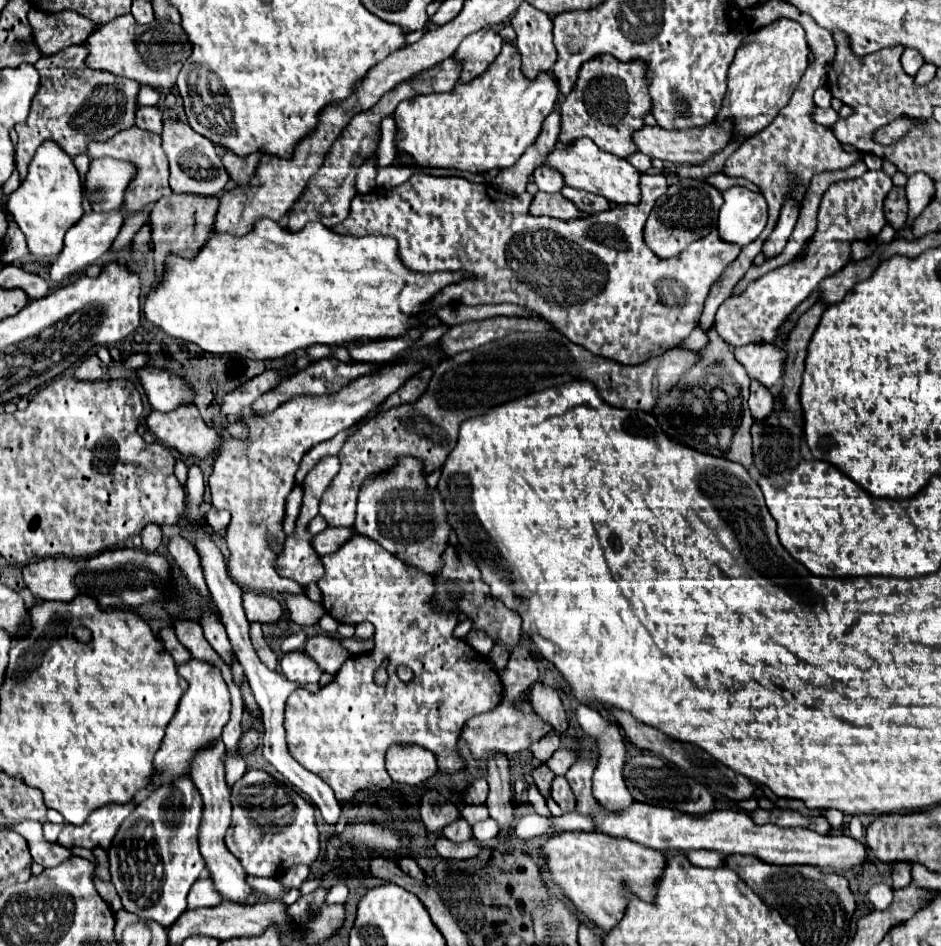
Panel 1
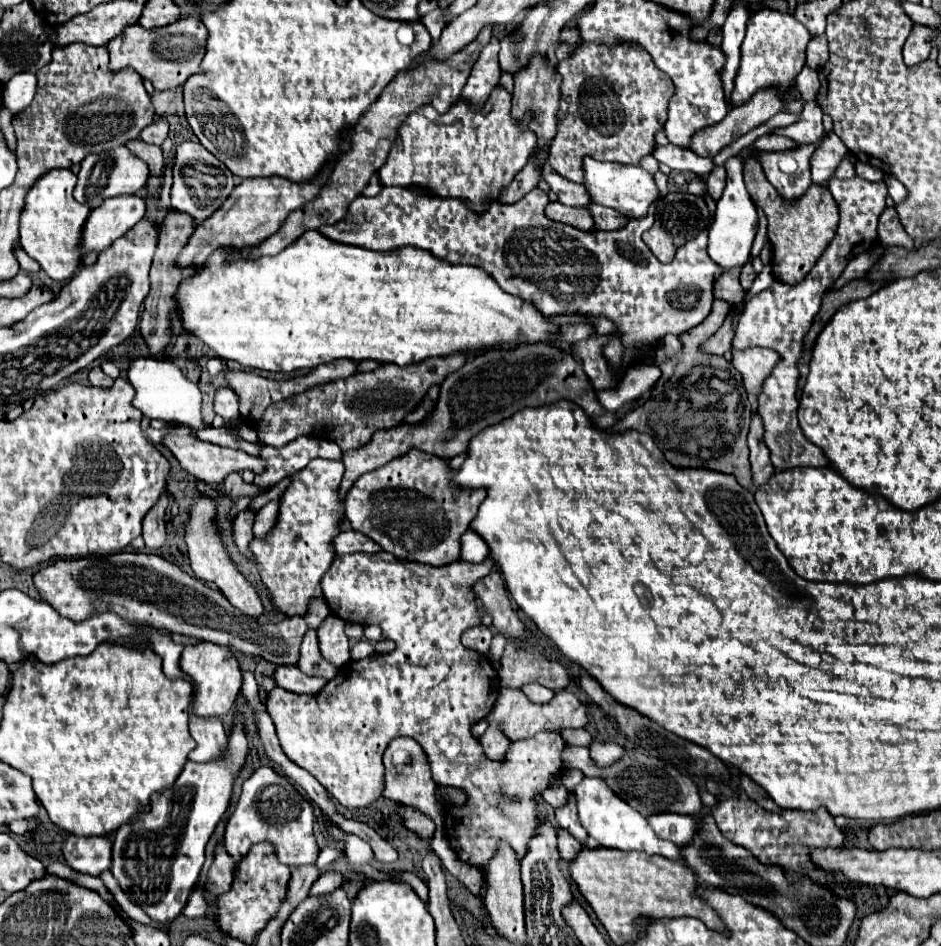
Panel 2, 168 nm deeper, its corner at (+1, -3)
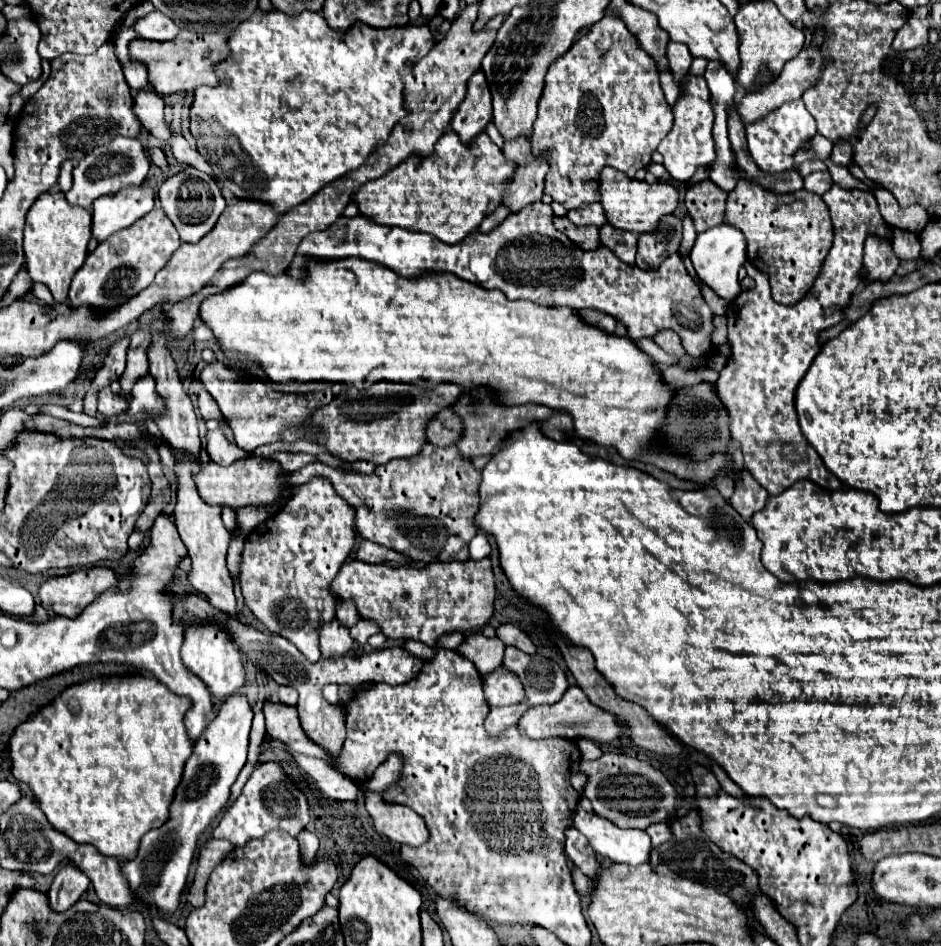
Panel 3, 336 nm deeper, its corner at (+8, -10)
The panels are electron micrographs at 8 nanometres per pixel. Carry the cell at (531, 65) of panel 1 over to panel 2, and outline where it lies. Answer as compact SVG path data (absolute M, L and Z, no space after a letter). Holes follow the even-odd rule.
M535 55L533 61L529 63L529 67L523 69L515 77L515 93L513 93L511 115L515 115L515 119L523 119L525 113L531 113L529 127L537 135L535 149L547 147L549 141L553 141L553 137L557 135L557 123L559 123L559 117L557 117L557 111L559 111L559 85L561 85L559 75L555 75L555 69L549 65L549 61L539 57L539 55Z

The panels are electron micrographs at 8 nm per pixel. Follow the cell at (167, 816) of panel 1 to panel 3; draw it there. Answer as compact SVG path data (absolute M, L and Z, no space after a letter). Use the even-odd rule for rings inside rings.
M234 694L222 702L218 716L212 726L208 726L208 734L194 744L194 752L184 766L182 780L174 792L174 800L170 802L168 820L160 828L154 828L142 836L138 852L132 860L120 862L120 872L134 892L134 898L148 908L156 906L168 916L178 910L198 838L228 804L230 786L236 782L242 766L246 764L250 724L252 708L246 696Z

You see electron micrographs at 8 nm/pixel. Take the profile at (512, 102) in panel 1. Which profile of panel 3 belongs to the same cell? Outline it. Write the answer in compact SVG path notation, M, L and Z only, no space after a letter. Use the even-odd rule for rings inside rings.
M448 130L436 142L434 156L408 156L386 176L370 180L356 190L354 200L360 212L378 224L428 232L442 242L456 244L500 206L516 168L486 132L480 132L470 144L464 144L454 130Z

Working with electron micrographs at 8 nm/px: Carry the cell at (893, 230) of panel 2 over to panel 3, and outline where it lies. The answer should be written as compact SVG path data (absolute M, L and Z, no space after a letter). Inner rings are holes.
M870 234L866 238L864 266L868 270L868 280L888 280L896 272L898 264L900 260L894 254L892 244L888 244L878 234Z

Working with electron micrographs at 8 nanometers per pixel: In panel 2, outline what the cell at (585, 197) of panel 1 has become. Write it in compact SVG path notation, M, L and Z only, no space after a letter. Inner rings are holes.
M591 203L587 209L595 219L595 227L601 231L617 231L619 227L625 227L629 221L625 215L619 215L615 209L607 209L603 205Z

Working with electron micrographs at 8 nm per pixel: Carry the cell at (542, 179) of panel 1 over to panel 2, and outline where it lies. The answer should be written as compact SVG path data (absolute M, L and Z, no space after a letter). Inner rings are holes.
M555 171L545 173L545 181L551 185L551 191L557 193L559 203L569 205L569 207L587 207L591 203L591 197L587 195L585 185L571 183L565 177L557 175Z

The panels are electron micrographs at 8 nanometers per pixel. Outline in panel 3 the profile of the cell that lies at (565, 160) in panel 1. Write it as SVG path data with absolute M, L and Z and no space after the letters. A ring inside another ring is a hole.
M604 166L600 170L600 180L598 180L598 192L600 192L600 204L606 212L608 224L628 230L628 232L656 232L658 220L664 214L670 214L676 210L678 204L678 190L670 182L640 182L636 178L628 178L624 172Z

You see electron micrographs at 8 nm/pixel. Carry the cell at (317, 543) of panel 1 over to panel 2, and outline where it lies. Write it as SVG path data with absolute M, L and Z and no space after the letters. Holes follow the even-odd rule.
M341 531L335 541L335 551L337 555L347 555L347 553L379 553L383 551L383 547L379 547L373 539L369 539L367 535L359 533L359 531Z

